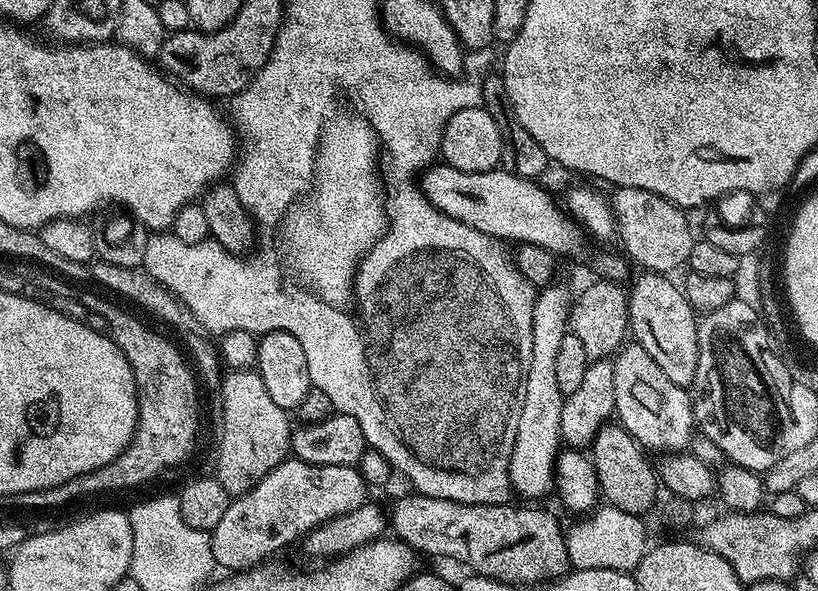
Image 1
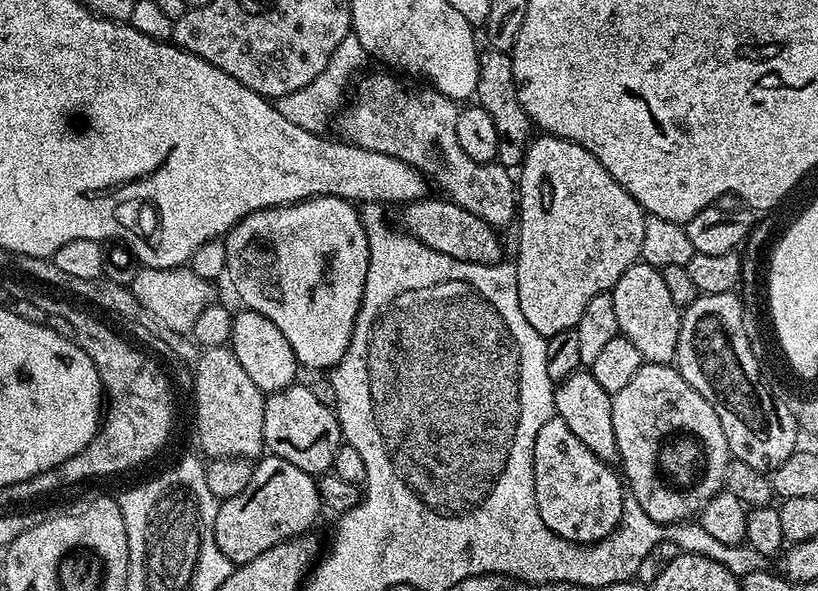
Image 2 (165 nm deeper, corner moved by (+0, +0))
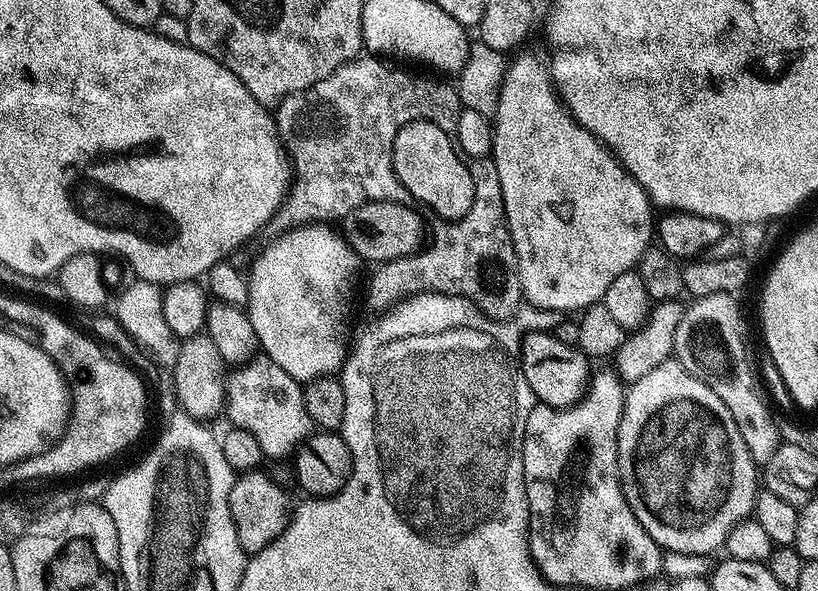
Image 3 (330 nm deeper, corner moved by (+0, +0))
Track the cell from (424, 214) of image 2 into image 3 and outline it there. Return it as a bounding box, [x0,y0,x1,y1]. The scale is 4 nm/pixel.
[342,200,425,262]

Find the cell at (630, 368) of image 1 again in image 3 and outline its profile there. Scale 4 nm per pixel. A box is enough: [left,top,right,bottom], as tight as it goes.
[616,358,758,556]

